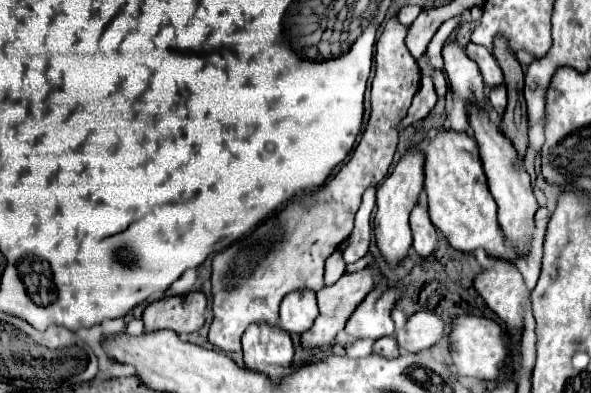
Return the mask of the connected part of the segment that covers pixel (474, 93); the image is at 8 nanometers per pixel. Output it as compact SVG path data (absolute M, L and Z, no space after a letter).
M450 40L442 48L442 56L450 88L458 92L462 100L474 100L474 104L482 102L484 100L482 74L478 70L478 64L472 58L468 58L466 48L460 46L456 40Z

